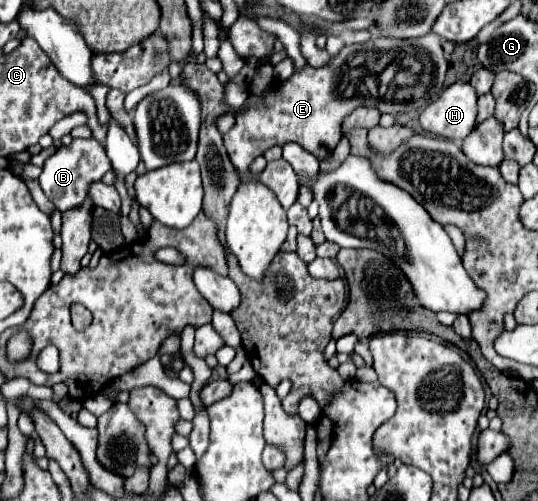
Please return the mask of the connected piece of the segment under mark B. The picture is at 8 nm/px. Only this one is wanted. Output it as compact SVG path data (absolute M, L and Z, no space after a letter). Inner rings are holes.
M73 139L71 145L59 147L45 161L39 181L47 199L53 201L59 211L67 211L67 209L79 207L79 203L85 201L91 183L99 181L109 169L111 169L111 163L107 163L107 155L101 143L97 143L95 139Z

